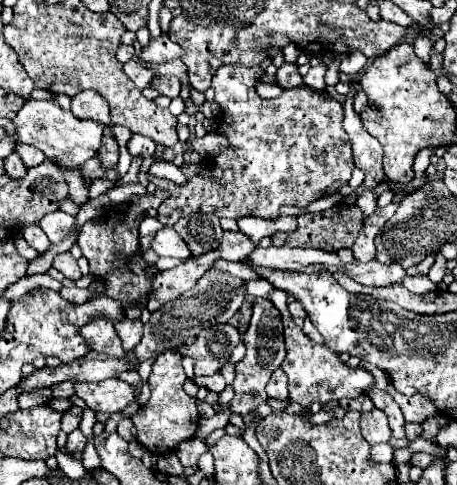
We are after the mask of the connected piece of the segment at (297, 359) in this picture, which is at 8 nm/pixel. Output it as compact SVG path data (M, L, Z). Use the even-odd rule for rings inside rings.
M273 290L269 294L269 300L275 304L275 308L281 312L283 318L283 334L285 334L285 350L287 356L281 364L281 368L285 370L287 378L289 378L289 400L301 404L303 408L307 408L311 402L319 402L319 404L327 404L329 400L341 400L341 398L357 398L361 394L365 394L365 390L369 390L369 386L375 384L371 372L367 372L365 368L357 366L357 368L347 368L347 364L339 358L339 354L335 354L333 350L329 350L329 346L325 344L317 344L313 342L291 318L289 310L287 310L287 294L281 290Z

